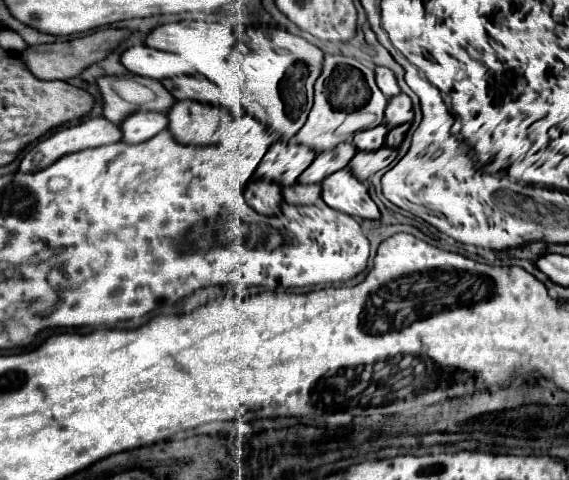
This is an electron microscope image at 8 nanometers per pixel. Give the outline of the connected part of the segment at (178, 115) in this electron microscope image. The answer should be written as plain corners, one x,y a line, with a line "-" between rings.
191,100
175,102
169,110
169,132
179,144
207,146
213,144
213,134
221,124
225,108
209,104
193,104

